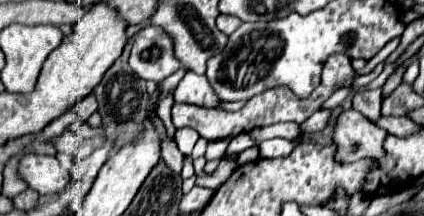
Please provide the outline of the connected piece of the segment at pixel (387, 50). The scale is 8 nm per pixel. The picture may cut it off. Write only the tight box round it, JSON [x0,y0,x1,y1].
[358,38,401,76]

